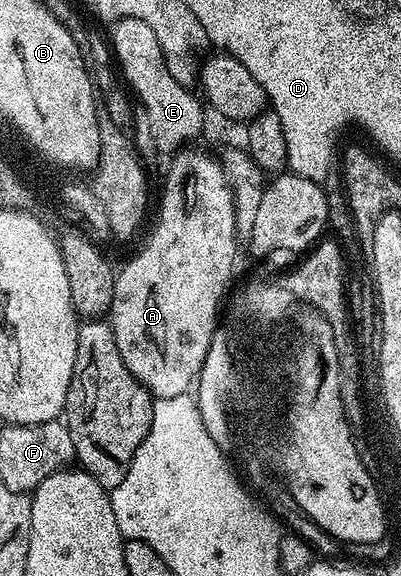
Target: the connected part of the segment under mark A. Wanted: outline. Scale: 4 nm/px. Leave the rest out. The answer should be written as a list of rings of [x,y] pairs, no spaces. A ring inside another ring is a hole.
[[[185,147],[171,158],[168,165],[168,178],[164,181],[164,198],[160,201],[160,218],[156,221],[156,226],[152,229],[152,234],[148,237],[148,242],[140,249],[137,257],[132,257],[124,265],[124,270],[115,274],[113,283],[113,301],[110,310],[110,324],[112,326],[112,338],[116,340],[118,351],[126,363],[126,367],[138,378],[153,398],[173,397],[189,392],[197,384],[197,378],[200,375],[200,369],[203,361],[206,359],[207,351],[214,344],[212,336],[216,333],[216,316],[221,316],[222,303],[226,294],[229,292],[228,284],[232,281],[232,268],[236,265],[236,237],[238,230],[236,228],[236,200],[232,198],[232,186],[229,182],[227,173],[224,172],[224,166],[219,160],[216,161],[208,153],[203,153],[197,147]]]

